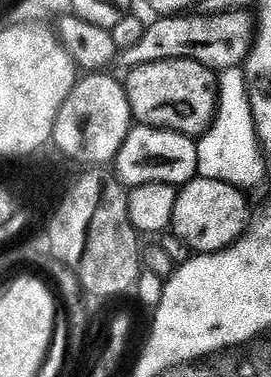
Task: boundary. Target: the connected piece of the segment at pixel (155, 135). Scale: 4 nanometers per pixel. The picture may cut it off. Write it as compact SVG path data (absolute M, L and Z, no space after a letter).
M134 126L115 160L116 178L132 189L139 185L171 185L178 189L198 178L197 144L190 136L158 127Z

